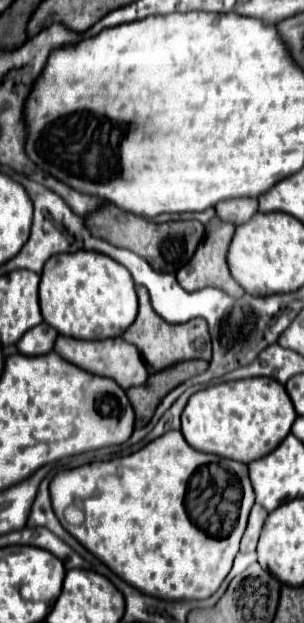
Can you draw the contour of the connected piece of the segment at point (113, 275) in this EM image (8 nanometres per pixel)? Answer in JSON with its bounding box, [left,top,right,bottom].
[39,250,137,340]

